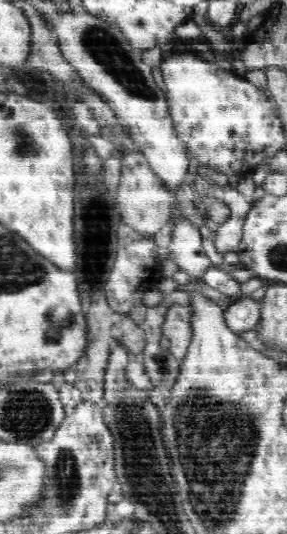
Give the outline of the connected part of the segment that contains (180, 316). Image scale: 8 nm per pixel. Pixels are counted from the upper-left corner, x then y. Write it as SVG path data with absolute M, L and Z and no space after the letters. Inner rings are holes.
M174 304L170 306L164 317L162 325L162 335L168 338L170 342L170 351L174 357L185 359L185 353L188 352L190 341L192 341L191 319L193 311L188 306Z

